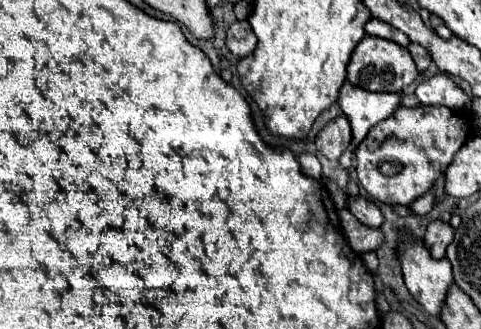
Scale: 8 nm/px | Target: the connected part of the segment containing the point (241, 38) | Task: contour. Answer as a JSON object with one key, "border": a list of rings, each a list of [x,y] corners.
{"border":[[[246,20],[234,22],[234,24],[228,28],[226,48],[228,48],[236,58],[246,58],[246,56],[250,56],[250,52],[256,48],[254,32],[250,30],[250,24],[248,24]]]}

